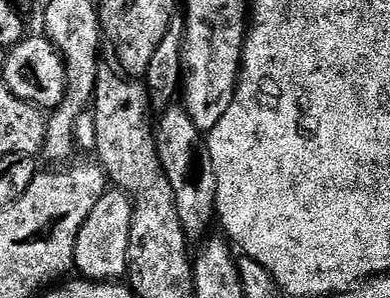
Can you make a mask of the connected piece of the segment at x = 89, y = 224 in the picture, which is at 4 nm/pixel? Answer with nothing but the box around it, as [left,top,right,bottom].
[74,190,134,282]

